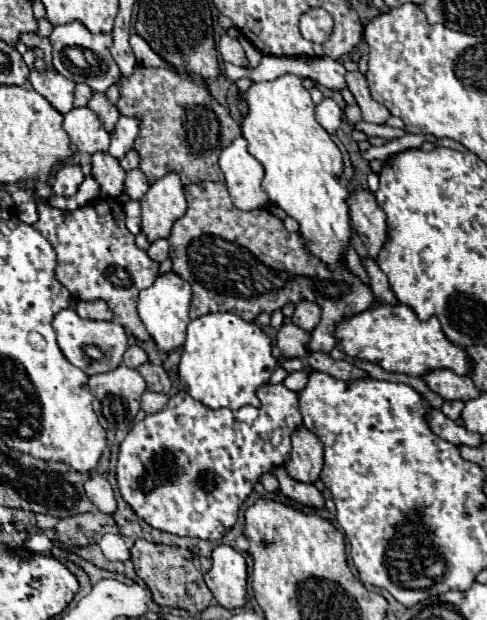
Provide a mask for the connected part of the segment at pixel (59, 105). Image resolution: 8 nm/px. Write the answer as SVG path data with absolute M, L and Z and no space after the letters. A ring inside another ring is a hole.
M31 49L23 55L23 59L25 59L25 63L27 63L29 69L31 69L29 81L31 81L33 89L35 89L39 95L43 95L61 115L69 113L69 111L73 109L73 89L75 89L75 83L69 81L69 79L65 79L63 75L55 73L53 69L47 69L45 73L35 71L35 69L33 69L35 55L33 55Z

